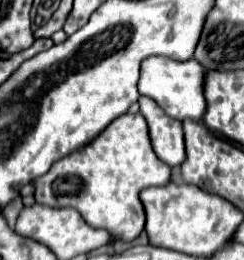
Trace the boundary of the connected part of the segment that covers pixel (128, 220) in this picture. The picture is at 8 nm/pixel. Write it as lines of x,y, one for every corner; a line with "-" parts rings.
125,113
95,143
75,151
67,159
59,159
35,185
35,199
41,205
73,207
95,229
105,229
115,241
131,243
145,227
145,209
139,193
145,187
167,185
171,181
171,167
159,161
151,147
149,129
141,113

